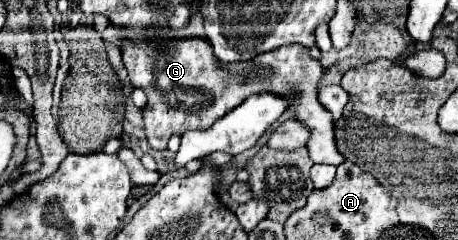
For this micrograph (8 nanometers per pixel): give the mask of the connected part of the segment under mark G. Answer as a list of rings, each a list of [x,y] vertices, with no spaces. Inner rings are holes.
[[[184,39],[184,41],[162,43],[158,47],[148,45],[148,43],[144,43],[140,47],[136,47],[132,43],[124,43],[122,59],[124,59],[124,65],[128,69],[132,85],[144,89],[144,93],[148,95],[148,105],[142,113],[144,113],[146,137],[148,137],[148,143],[152,149],[158,149],[158,151],[166,149],[168,139],[172,135],[182,137],[190,129],[212,127],[220,117],[224,117],[228,111],[232,111],[232,107],[240,105],[240,101],[244,101],[248,95],[252,95],[256,91],[288,91],[288,87],[300,87],[300,95],[296,99],[292,99],[290,109],[296,109],[296,119],[300,119],[302,123],[308,123],[308,127],[312,127],[312,139],[308,141],[310,159],[314,163],[330,163],[330,165],[340,165],[344,161],[344,157],[336,149],[332,115],[328,115],[328,111],[324,111],[324,107],[320,107],[318,95],[316,95],[316,85],[322,77],[322,65],[320,65],[320,61],[310,57],[306,47],[288,45],[288,47],[280,47],[276,51],[268,51],[264,55],[258,55],[256,59],[252,59],[252,63],[228,63],[228,65],[224,65],[216,59],[212,45],[208,41]]]

